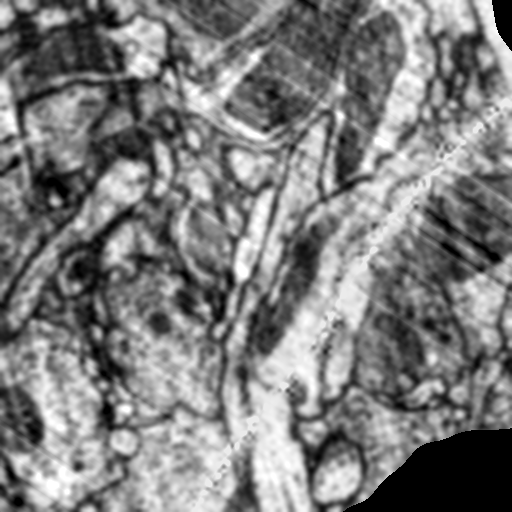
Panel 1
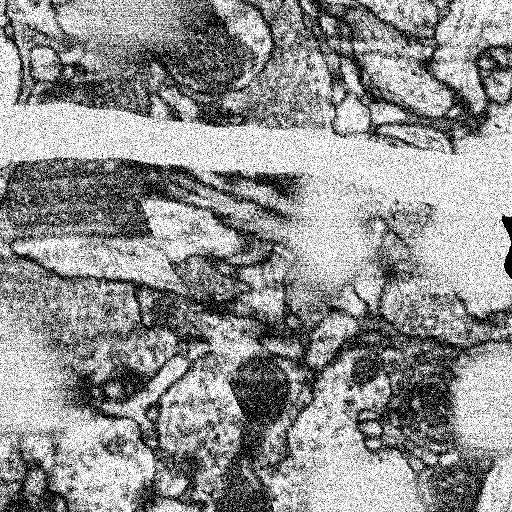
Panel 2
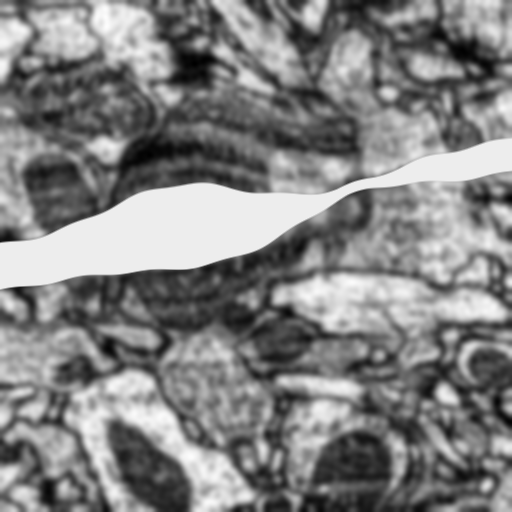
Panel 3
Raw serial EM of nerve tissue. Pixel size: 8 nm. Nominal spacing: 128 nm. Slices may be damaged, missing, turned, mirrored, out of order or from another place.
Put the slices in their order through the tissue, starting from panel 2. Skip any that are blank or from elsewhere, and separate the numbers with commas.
2, 3, 1

